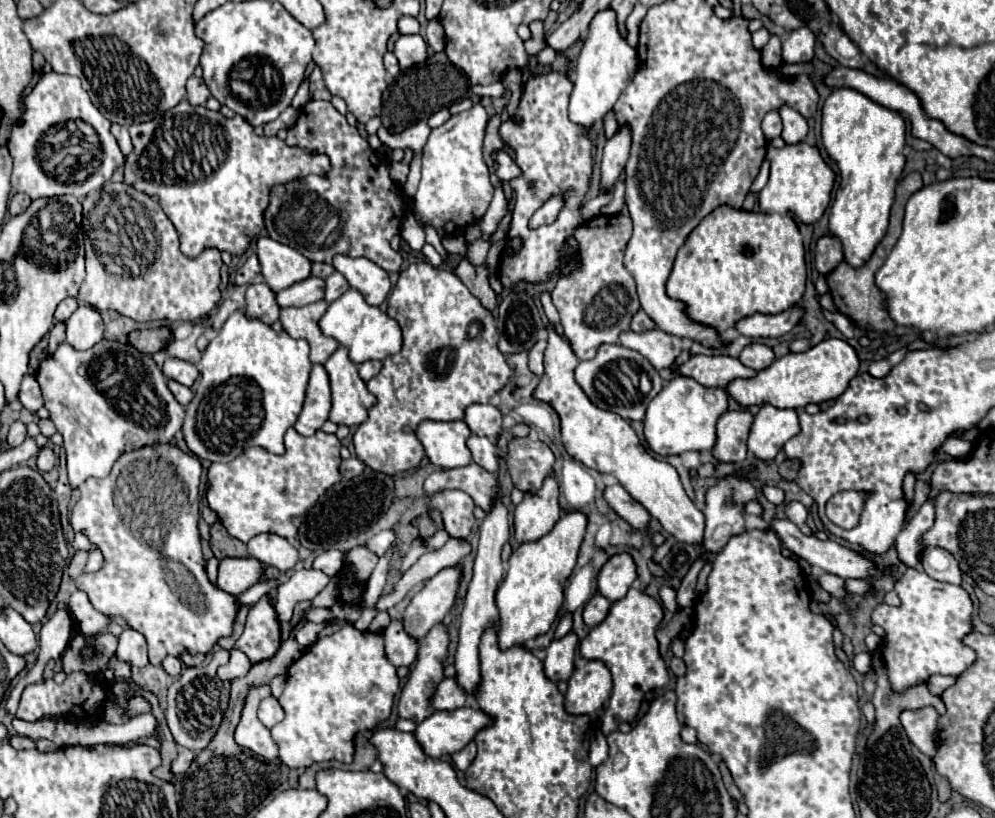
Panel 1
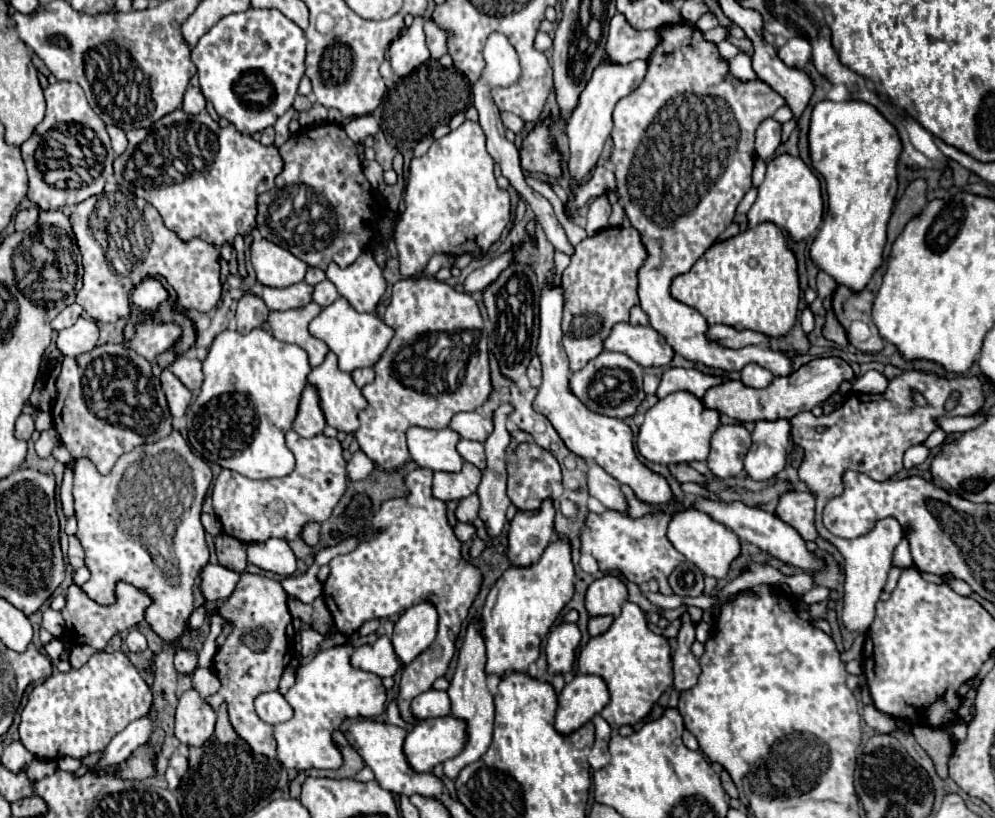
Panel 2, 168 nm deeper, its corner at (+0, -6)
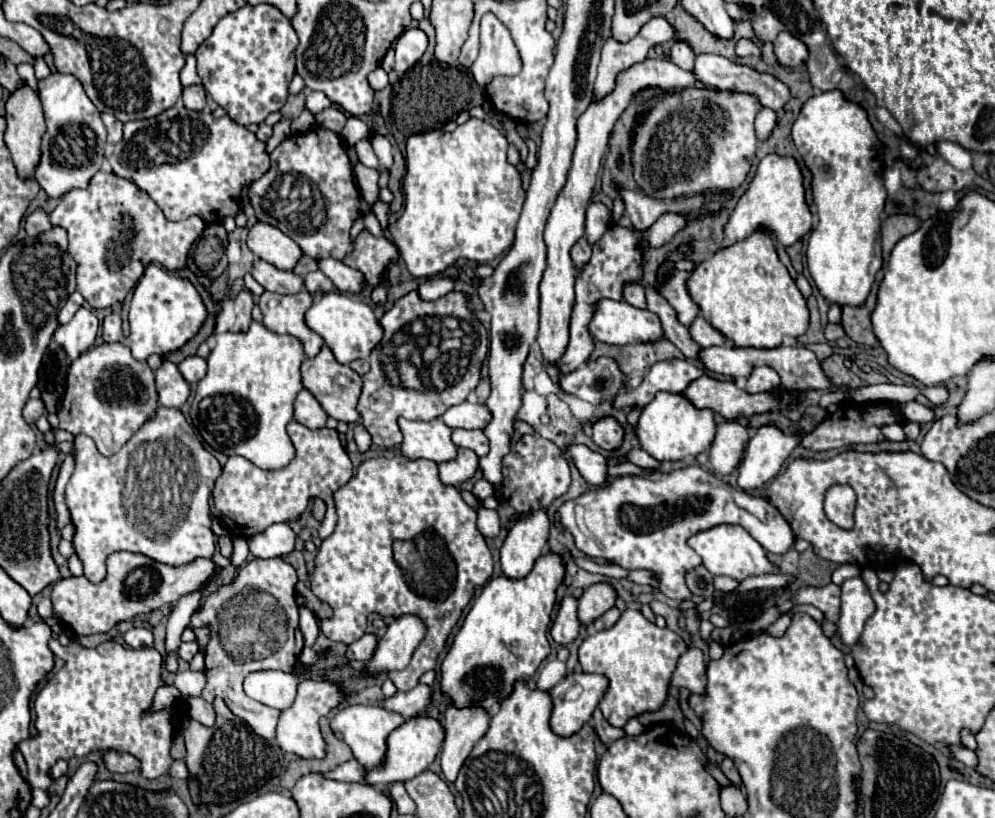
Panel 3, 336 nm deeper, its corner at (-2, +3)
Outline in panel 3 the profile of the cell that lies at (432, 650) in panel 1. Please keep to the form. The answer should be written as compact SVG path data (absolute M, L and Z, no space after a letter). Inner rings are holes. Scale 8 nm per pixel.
M380 456L364 460L358 472L350 478L350 482L334 492L334 506L338 514L336 530L318 548L314 560L316 566L310 580L312 592L322 602L330 604L330 608L334 610L334 616L330 620L324 620L320 630L334 642L352 644L364 634L364 614L376 612L384 618L402 616L402 614L418 616L426 624L426 634L420 646L414 650L412 660L404 670L388 674L398 690L412 690L418 684L418 678L436 666L436 658L446 646L446 638L456 626L462 610L472 600L476 586L486 584L492 576L492 554L486 546L484 536L476 528L476 510L462 500L460 492L454 486L446 486L440 482L436 462L430 460L408 462L404 456L394 456L394 458Z

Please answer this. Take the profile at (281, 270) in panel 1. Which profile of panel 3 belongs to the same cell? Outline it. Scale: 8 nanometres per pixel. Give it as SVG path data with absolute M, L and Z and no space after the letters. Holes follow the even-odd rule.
M256 222L250 228L248 248L258 258L274 264L280 270L292 270L302 256L300 246L292 238L288 238L276 226L270 226L264 222Z

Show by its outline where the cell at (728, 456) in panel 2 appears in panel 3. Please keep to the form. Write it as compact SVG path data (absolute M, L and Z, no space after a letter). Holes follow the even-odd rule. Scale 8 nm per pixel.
M724 422L716 430L716 438L710 446L710 468L718 476L732 474L740 458L744 454L744 448L748 444L748 430L736 422Z

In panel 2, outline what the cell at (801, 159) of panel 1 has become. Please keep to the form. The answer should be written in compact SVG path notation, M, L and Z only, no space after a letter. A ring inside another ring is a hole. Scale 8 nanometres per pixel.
M788 153L778 155L768 161L768 171L764 183L758 187L758 197L748 211L750 225L772 221L780 229L786 229L794 241L802 241L818 231L824 215L824 201L820 191L820 179L814 171L800 159Z

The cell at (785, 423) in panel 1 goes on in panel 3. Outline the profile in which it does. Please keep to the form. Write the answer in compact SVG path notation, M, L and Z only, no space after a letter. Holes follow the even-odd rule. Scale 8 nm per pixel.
M774 426L758 428L750 438L744 458L738 466L738 488L744 492L762 488L780 472L784 460L800 442L801 436L782 434Z

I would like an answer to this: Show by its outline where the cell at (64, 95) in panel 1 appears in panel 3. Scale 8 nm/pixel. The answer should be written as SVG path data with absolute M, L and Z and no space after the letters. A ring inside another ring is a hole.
M52 74L40 80L38 86L48 132L42 138L42 160L36 170L36 182L46 190L50 198L60 198L68 190L88 186L88 178L100 170L106 130L100 120L100 112L84 94L78 78L72 78L70 74ZM64 126L68 126L68 142L62 136Z

